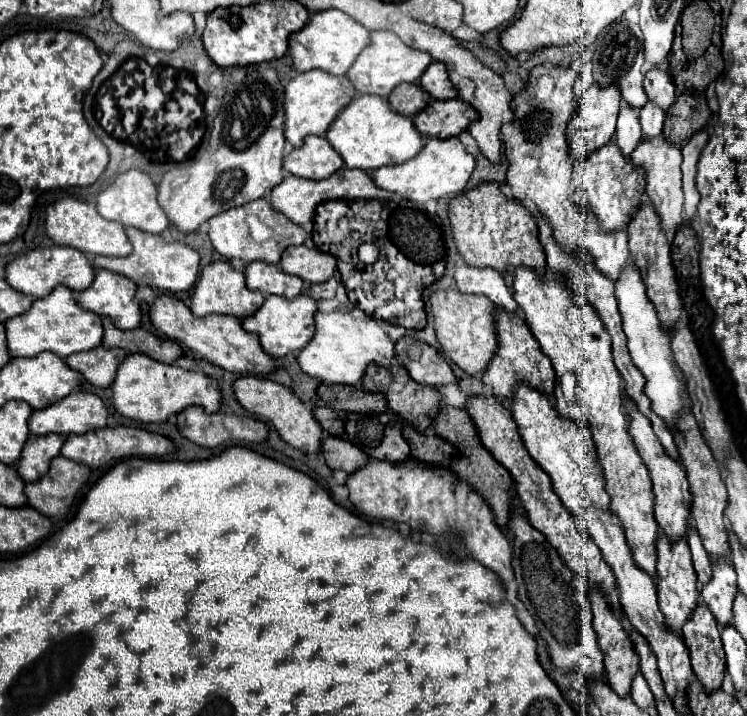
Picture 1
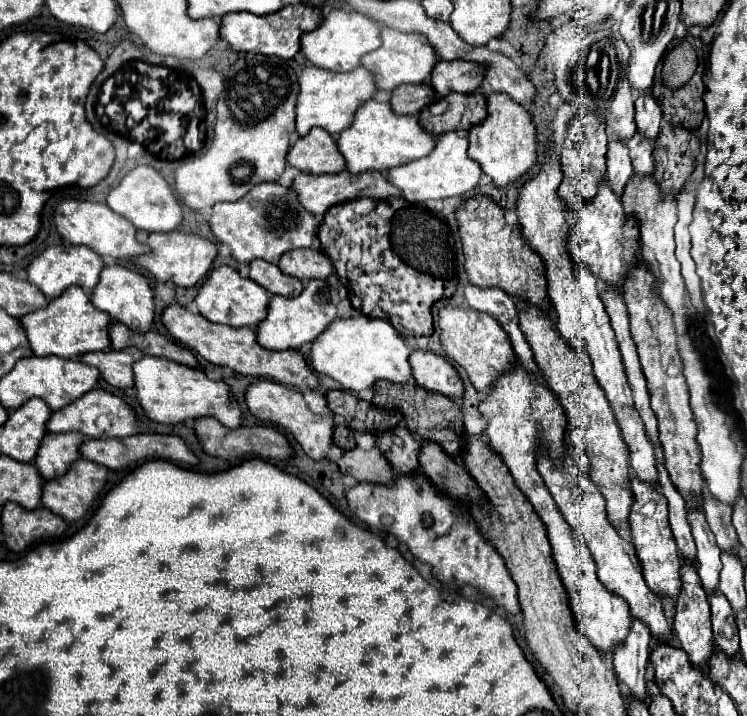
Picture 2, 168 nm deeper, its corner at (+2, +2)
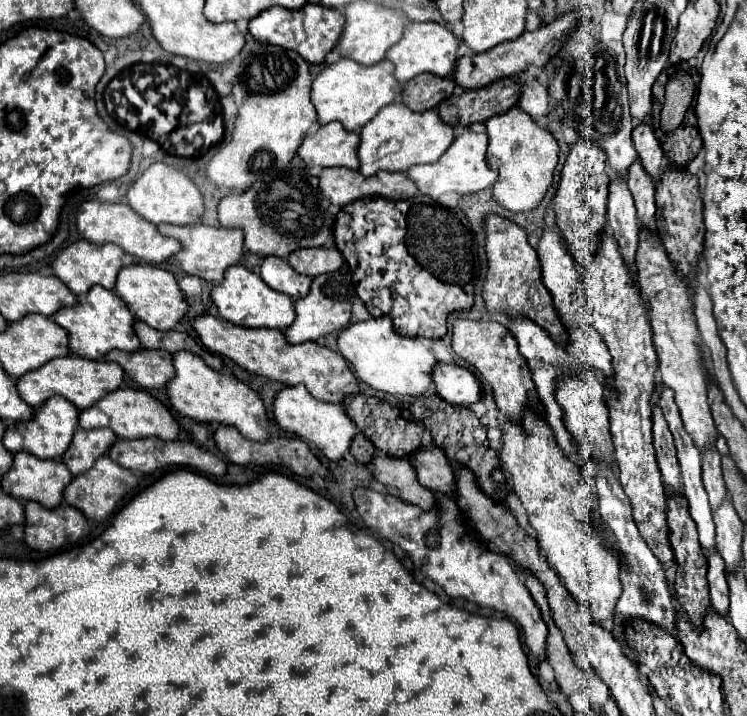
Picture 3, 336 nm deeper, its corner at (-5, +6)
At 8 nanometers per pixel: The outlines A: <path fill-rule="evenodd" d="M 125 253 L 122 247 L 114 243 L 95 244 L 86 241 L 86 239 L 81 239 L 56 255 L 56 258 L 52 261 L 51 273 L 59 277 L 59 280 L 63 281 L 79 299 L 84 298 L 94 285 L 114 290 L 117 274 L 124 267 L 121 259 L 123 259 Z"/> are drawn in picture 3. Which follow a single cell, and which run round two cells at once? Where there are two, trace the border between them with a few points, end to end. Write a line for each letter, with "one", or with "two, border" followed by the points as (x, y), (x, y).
A: one

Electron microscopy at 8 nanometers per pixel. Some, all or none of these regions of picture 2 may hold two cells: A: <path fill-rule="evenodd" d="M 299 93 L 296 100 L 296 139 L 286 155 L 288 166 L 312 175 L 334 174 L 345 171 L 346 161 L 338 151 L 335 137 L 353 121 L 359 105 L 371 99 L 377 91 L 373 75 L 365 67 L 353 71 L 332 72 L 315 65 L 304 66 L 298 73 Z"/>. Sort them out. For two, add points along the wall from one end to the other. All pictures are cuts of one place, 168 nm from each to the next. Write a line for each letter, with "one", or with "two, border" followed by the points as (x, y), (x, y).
A: two, border (296, 137), (303, 136), (313, 126), (319, 126), (334, 137)

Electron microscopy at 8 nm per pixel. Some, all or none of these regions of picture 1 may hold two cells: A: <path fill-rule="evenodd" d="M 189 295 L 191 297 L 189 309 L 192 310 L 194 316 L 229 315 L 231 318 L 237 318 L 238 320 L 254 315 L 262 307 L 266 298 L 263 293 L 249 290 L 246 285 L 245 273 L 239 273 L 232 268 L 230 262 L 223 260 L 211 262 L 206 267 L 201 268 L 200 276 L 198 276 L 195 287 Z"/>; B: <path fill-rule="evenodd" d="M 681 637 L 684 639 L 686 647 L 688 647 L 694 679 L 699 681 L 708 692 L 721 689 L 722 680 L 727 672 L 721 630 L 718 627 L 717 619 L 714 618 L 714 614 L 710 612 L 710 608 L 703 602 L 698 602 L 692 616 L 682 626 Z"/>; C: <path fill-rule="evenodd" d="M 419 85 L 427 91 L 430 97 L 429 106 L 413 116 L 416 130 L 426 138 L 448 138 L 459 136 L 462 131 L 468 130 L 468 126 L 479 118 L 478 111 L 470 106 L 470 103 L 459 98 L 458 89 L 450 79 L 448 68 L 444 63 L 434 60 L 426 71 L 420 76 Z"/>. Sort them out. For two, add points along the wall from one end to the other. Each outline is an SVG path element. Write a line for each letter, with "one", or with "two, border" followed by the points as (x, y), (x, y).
A: one
B: one
C: two, border (458, 98), (444, 99), (430, 99)

